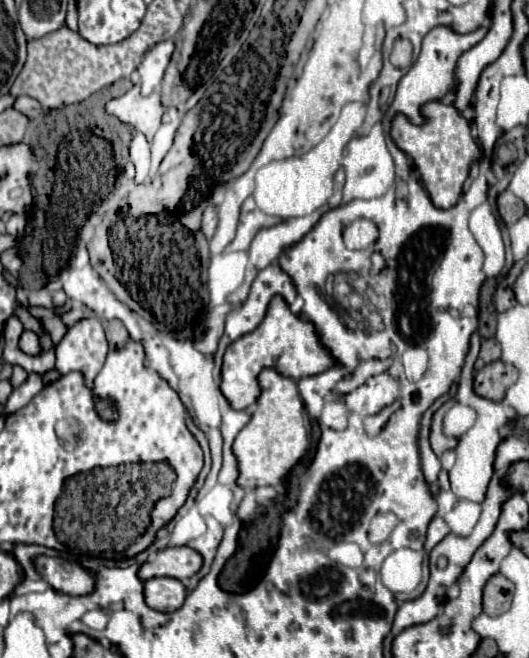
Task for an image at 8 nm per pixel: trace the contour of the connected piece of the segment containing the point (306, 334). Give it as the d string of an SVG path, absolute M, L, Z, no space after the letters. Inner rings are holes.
M277 295L269 303L267 315L261 321L261 325L255 331L243 335L241 339L237 339L235 343L229 345L229 349L223 357L221 391L229 399L233 409L247 409L251 403L255 403L255 399L261 393L257 375L265 367L275 367L279 373L299 379L299 377L307 377L307 375L317 375L317 373L333 367L333 363L335 363L335 359L333 359L333 355L329 355L327 347L321 343L313 323L309 323L309 319L305 319L305 317L295 315L289 309L289 305L285 303L285 299L281 299L281 295Z

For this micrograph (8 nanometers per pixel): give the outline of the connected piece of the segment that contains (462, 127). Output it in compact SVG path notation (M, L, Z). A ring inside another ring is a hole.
M431 101L423 107L423 115L427 117L425 125L413 125L405 115L397 115L393 119L391 137L395 139L397 147L415 161L433 205L449 209L459 201L471 165L483 157L483 151L477 139L471 135L471 121L461 117L453 105Z

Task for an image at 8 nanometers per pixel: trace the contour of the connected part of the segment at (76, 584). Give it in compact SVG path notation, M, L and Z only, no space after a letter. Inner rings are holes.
M37 557L35 561L41 577L57 591L67 595L89 595L93 591L93 575L79 563L61 557Z

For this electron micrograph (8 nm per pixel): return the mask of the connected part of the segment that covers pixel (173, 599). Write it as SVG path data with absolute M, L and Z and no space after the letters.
M153 577L145 581L145 601L151 609L173 613L185 601L187 589L181 581L171 577Z

